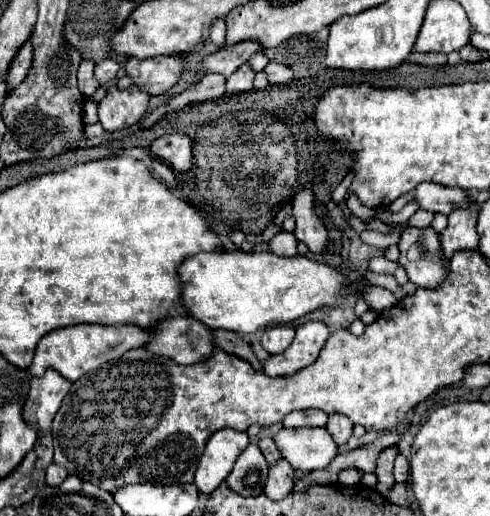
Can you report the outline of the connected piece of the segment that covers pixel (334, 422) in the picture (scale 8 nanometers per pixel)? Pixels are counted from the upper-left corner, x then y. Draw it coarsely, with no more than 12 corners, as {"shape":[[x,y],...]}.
{"shape":[[330,414],[326,428],[336,444],[352,436],[352,422],[342,414]]}

